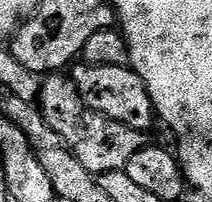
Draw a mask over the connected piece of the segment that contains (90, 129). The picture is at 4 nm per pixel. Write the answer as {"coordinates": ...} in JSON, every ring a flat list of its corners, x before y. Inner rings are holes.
{"coordinates":[[52,73,42,80,37,106,42,111,45,121,69,145,69,149,96,177,110,171,122,171,127,163,145,145,144,132,129,129,129,125,121,125,121,121,113,121,99,111,89,109,85,101,81,101,81,93,77,93,75,82,63,73]]}

